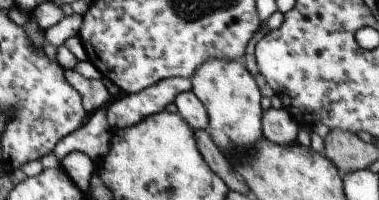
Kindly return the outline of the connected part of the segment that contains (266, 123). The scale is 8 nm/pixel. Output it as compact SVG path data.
M278 103L263 110L261 123L263 136L270 142L282 146L296 142L300 124Z

